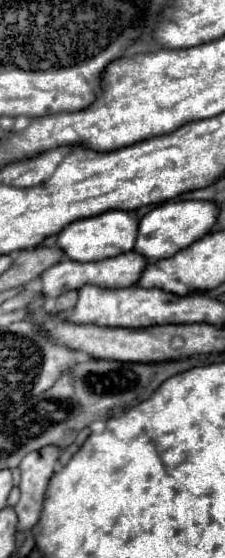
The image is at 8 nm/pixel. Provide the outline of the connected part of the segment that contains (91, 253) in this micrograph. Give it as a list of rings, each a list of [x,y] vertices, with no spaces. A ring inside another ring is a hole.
[[[107,211],[103,215],[79,219],[79,221],[73,221],[71,225],[67,225],[57,235],[57,245],[65,253],[67,259],[75,259],[77,263],[109,259],[109,257],[115,257],[119,253],[133,249],[135,239],[137,239],[137,225],[139,225],[139,221],[125,211]]]

